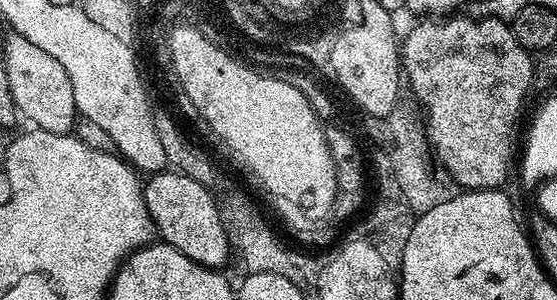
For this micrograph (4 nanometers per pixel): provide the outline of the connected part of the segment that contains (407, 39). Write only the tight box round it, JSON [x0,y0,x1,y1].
[401,16,533,190]

